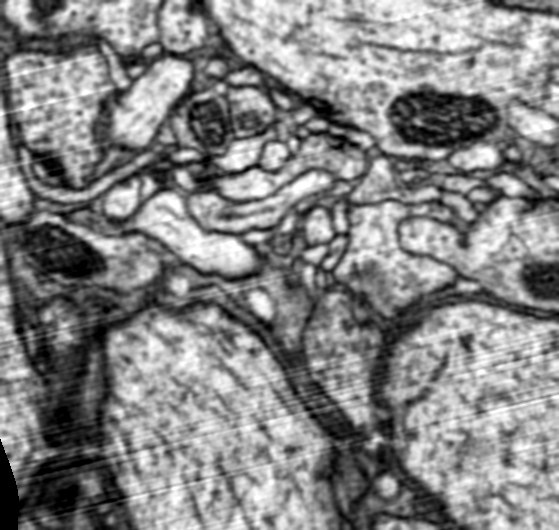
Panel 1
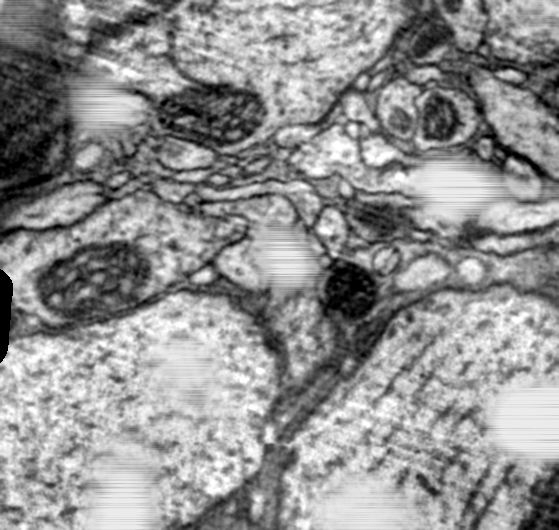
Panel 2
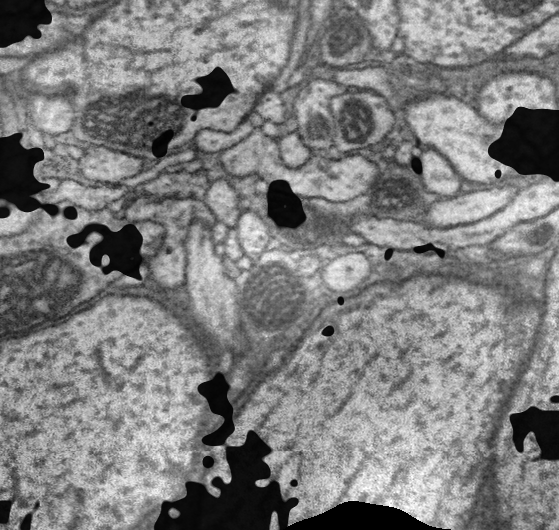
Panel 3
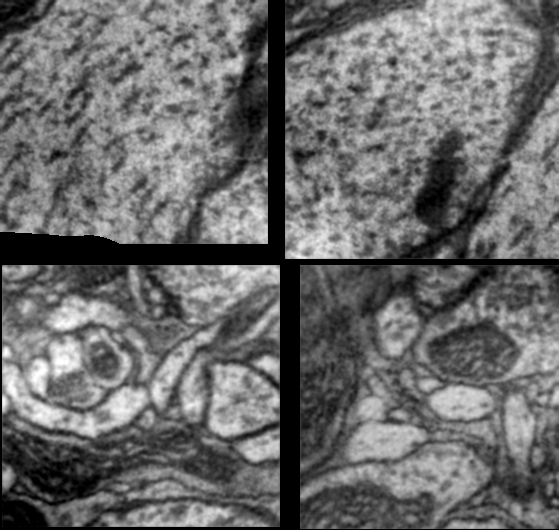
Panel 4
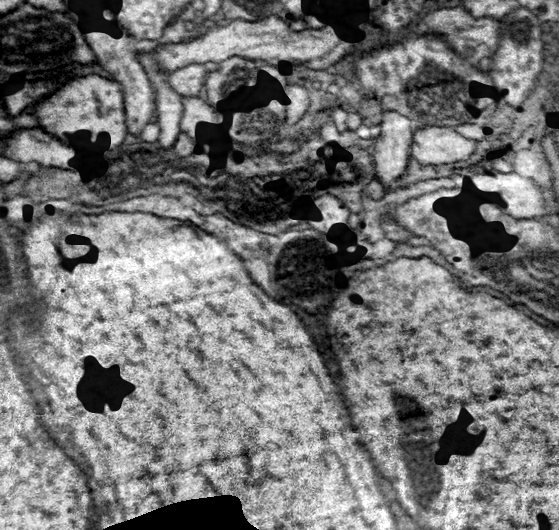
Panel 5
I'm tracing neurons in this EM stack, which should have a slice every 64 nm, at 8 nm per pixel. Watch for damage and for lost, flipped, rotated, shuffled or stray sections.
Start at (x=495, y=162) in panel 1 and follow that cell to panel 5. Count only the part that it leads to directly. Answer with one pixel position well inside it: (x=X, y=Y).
(x=440, y=147)

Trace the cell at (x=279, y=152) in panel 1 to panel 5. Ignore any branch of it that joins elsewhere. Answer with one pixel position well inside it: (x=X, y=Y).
(x=296, y=96)

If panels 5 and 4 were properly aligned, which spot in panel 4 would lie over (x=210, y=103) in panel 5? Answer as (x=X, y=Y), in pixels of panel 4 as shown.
(x=125, y=379)

